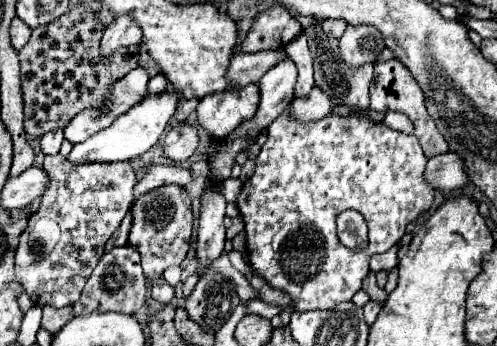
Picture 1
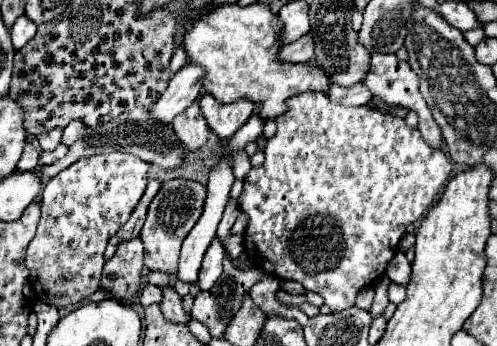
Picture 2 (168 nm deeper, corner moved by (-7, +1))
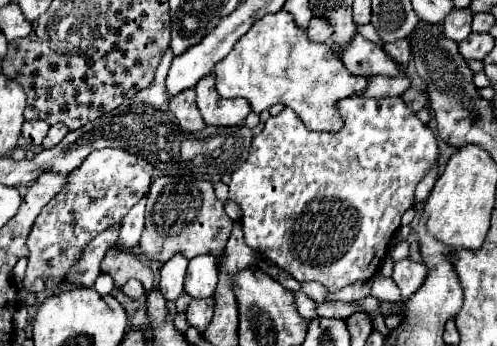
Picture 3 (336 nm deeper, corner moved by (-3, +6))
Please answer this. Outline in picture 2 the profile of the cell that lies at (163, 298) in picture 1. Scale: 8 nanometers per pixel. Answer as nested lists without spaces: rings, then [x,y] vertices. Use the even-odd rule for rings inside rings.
[[[145,285],[143,291],[141,291],[139,301],[141,301],[143,307],[149,307],[149,305],[153,305],[153,303],[161,303],[161,299],[163,299],[161,295],[163,295],[163,293],[161,293],[161,287],[157,287],[157,285]]]

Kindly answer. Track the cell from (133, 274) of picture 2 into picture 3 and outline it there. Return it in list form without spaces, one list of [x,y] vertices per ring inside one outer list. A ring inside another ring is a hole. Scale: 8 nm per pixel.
[[[147,194],[143,200],[139,200],[129,212],[127,216],[121,220],[121,230],[119,230],[119,240],[123,244],[123,248],[133,250],[135,244],[141,238],[143,232],[143,214],[145,214],[145,202],[147,202]]]

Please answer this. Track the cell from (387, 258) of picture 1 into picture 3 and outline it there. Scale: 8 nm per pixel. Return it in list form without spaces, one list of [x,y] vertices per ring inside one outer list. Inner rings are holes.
[[[407,258],[407,260],[395,262],[395,270],[391,278],[399,286],[403,300],[407,300],[411,298],[411,294],[419,290],[419,286],[423,286],[423,280],[427,278],[427,268],[423,262],[413,262]]]

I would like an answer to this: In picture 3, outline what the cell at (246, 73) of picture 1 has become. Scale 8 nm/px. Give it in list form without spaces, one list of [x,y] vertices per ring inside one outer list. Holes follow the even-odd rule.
[[[311,18],[307,28],[309,40],[313,42],[329,42],[331,40],[331,22],[323,22],[323,18]]]

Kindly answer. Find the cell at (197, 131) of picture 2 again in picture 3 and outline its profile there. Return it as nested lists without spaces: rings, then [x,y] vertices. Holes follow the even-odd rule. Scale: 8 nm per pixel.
[[[195,88],[185,90],[183,94],[177,94],[175,98],[171,98],[169,110],[175,114],[175,118],[183,130],[197,132],[197,130],[205,128],[205,122],[199,114],[197,102],[195,102]]]

